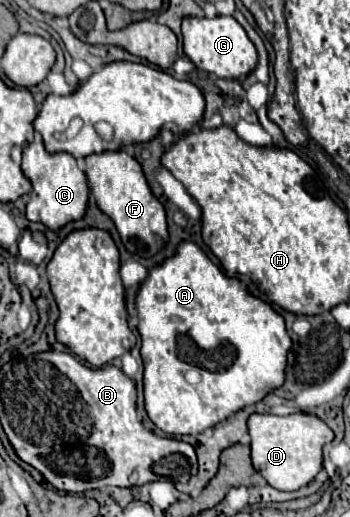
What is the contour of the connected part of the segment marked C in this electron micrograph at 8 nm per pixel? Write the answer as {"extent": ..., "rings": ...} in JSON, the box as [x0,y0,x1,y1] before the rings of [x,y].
{"extent":[23,135,89,231],"rings":[[[35,135],[35,141],[23,151],[23,173],[31,181],[33,189],[27,203],[27,219],[43,223],[51,231],[59,231],[69,221],[79,221],[85,215],[89,201],[89,185],[85,173],[79,169],[75,157],[69,153],[47,153],[41,141],[41,135]]]}

